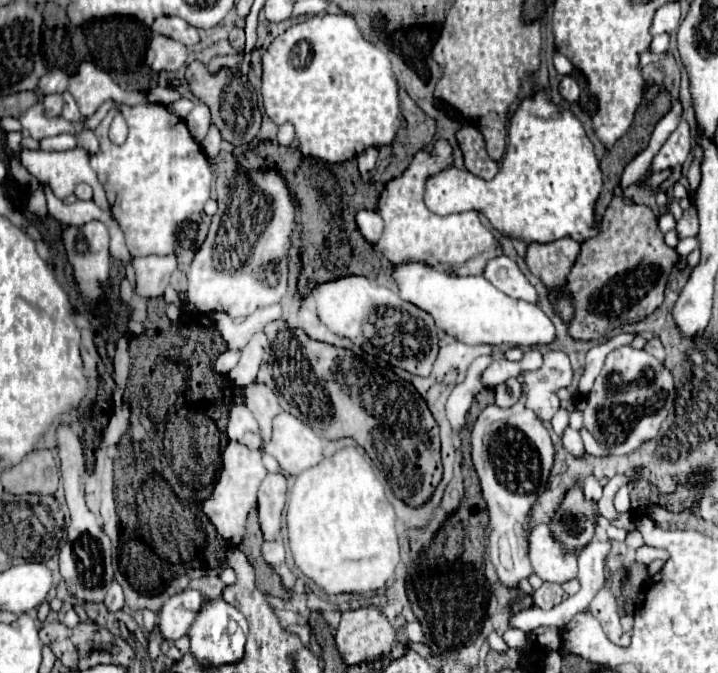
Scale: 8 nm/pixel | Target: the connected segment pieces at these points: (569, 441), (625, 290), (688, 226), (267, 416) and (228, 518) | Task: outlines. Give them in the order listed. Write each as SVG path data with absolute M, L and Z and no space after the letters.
M566 427L564 435L562 435L562 443L564 443L564 447L566 447L572 455L582 455L582 453L584 453L582 439L580 439L578 431L572 429L572 427Z
M616 195L598 223L596 235L582 243L566 285L556 291L548 289L548 299L554 305L554 299L568 297L574 307L574 317L568 321L570 337L594 341L616 327L638 323L654 313L664 301L664 289L676 263L678 253L664 243L664 233L658 227L654 211Z
M694 205L688 211L684 211L684 217L676 223L676 231L678 231L680 239L698 235L698 215L696 215L696 207Z
M250 383L244 387L238 387L238 395L244 399L244 405L254 413L256 421L260 423L260 434L264 442L270 441L270 427L272 417L280 411L278 399L270 387L264 383Z
M230 441L226 445L222 453L222 463L218 469L218 479L214 481L214 489L200 503L200 509L204 511L208 521L216 527L218 535L222 535L232 545L240 545L246 535L246 519L256 505L256 491L264 477L266 477L266 467L262 463L260 451L250 451L248 447L236 441Z

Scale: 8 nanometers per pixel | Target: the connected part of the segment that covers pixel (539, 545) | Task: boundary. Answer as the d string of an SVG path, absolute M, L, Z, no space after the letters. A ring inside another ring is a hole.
M536 525L530 531L530 561L542 581L566 583L578 577L578 553L568 551L550 531L550 525Z

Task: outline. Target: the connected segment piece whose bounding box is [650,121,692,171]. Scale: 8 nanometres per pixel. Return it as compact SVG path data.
M680 121L680 125L672 131L672 135L666 139L658 155L652 159L652 171L662 171L668 167L678 165L680 161L686 161L688 153L692 151L692 135L686 121Z

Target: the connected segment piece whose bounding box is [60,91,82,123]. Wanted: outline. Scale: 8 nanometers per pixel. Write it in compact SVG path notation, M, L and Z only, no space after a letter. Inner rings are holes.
M68 91L64 93L64 109L62 109L62 115L60 117L64 117L66 121L74 121L74 123L82 121L82 113L80 113L74 97Z

